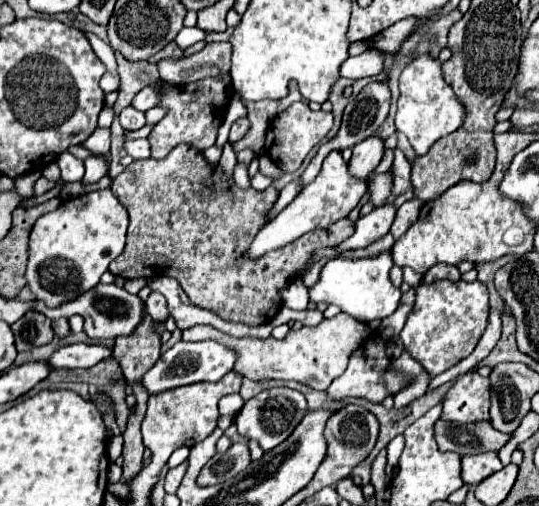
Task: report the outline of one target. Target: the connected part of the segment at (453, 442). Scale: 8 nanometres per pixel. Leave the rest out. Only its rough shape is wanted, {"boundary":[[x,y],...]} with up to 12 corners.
{"boundary":[[442,418],[434,436],[442,452],[498,452],[510,434],[486,420],[456,424]]}

